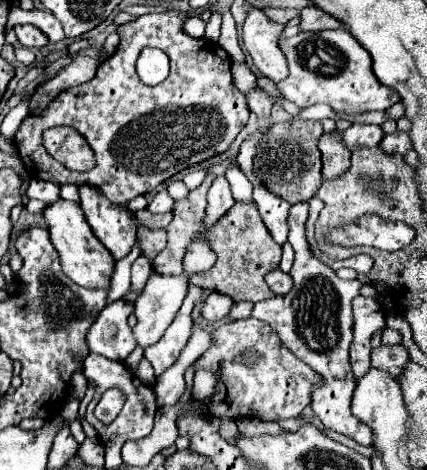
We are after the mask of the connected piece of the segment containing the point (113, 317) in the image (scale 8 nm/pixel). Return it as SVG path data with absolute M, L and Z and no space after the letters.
M123 300L111 302L87 332L89 350L109 360L123 362L137 346L135 336L127 324L131 312L133 304Z

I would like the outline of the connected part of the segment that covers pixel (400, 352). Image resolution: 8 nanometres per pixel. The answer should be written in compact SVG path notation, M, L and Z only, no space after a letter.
M399 344L399 346L377 346L371 352L371 366L389 372L399 382L399 376L407 364L407 358L409 358L409 354L407 354L407 348L403 344Z

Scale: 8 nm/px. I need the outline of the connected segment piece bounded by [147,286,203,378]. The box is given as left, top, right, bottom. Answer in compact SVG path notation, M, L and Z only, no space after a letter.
M191 286L173 324L165 330L163 338L155 346L149 346L147 356L155 370L155 378L159 378L167 368L171 368L171 364L175 364L183 344L187 344L187 340L191 336L191 324L193 324L191 310L193 310L195 302L199 302L199 300L203 300L203 290L197 286Z

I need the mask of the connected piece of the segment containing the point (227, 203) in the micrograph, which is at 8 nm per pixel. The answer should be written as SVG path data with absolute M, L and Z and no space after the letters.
M215 178L209 192L207 192L207 208L205 208L203 226L205 228L213 226L215 220L219 220L225 212L229 212L233 204L235 204L235 200L231 196L227 178Z

